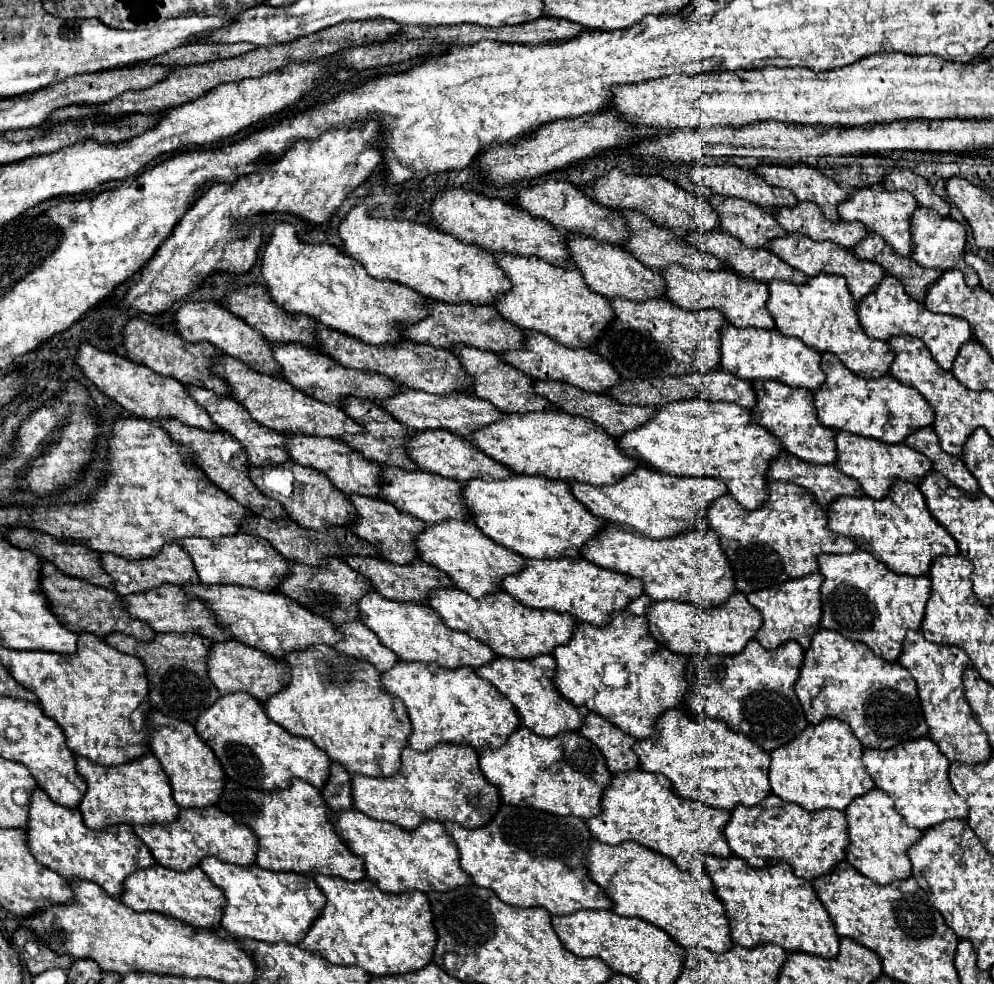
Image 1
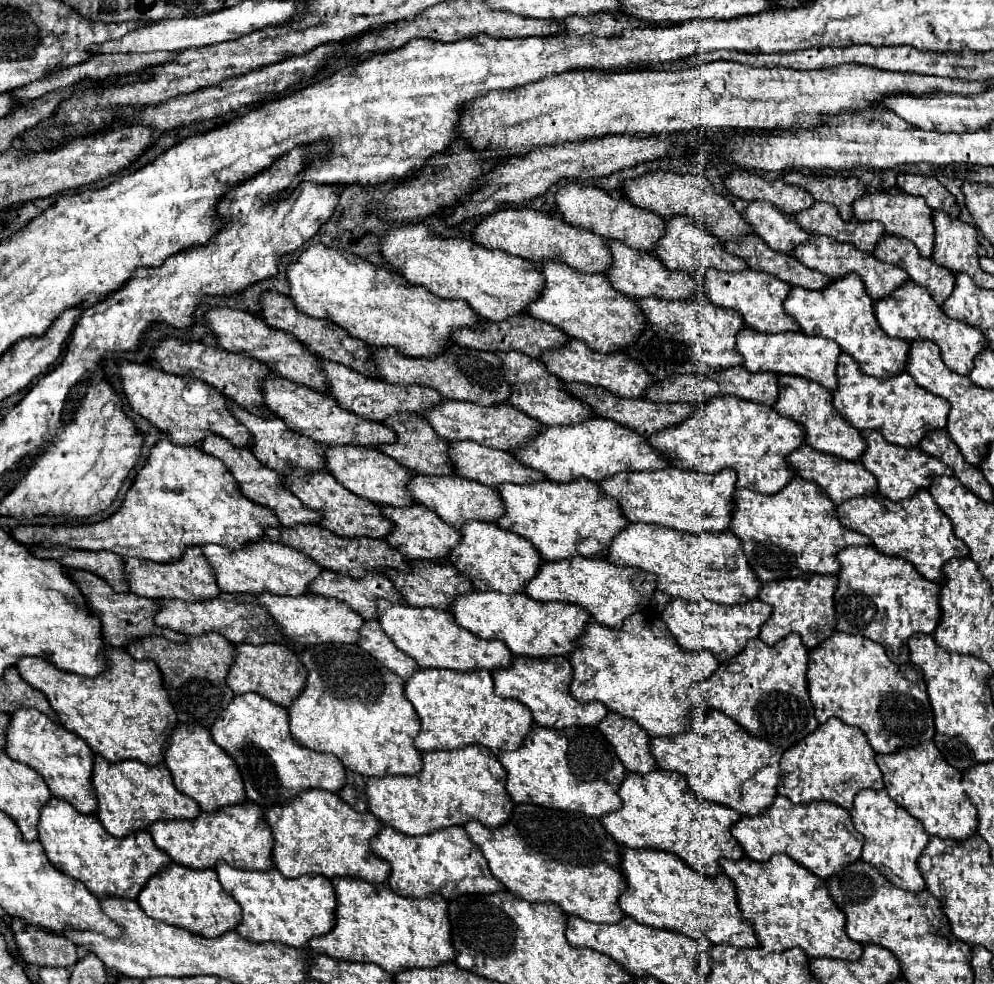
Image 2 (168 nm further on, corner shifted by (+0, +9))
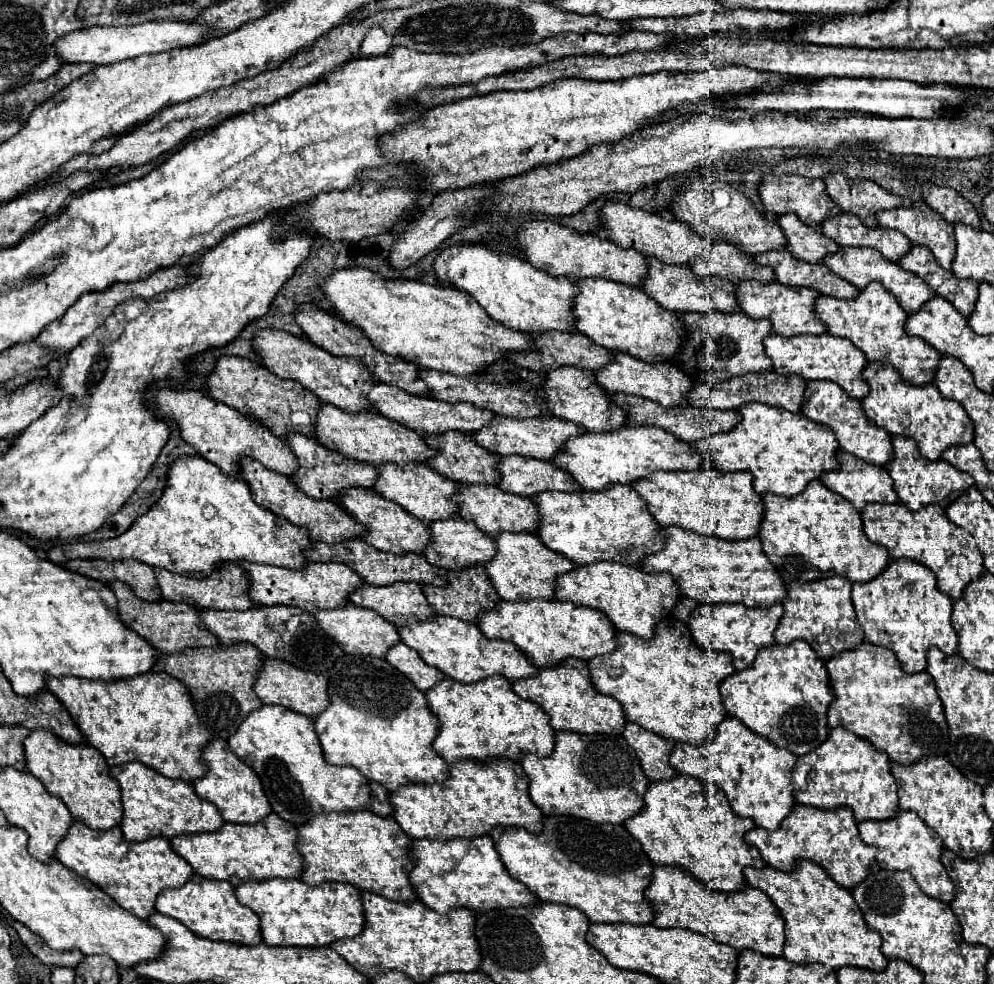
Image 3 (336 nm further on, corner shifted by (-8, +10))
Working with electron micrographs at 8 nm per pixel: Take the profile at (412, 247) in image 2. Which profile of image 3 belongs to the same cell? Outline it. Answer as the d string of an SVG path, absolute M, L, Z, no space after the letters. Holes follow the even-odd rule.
M456 243L442 249L434 261L434 271L440 281L470 293L494 321L510 329L524 333L538 333L542 329L574 331L570 309L578 291L576 283L568 277L552 277L510 253L470 243Z

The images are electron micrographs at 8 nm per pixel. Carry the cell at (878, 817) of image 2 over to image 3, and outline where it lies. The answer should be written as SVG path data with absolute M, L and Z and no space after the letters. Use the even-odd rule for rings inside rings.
M900 811L892 819L860 821L858 829L860 829L862 841L878 847L876 861L878 861L878 865L882 869L908 871L926 895L930 895L930 897L934 897L938 901L944 901L944 903L950 903L954 899L954 883L950 881L946 869L940 863L940 853L944 849L942 839L938 837L938 833L934 833L934 829L930 829L918 817L918 813L914 813L914 811Z

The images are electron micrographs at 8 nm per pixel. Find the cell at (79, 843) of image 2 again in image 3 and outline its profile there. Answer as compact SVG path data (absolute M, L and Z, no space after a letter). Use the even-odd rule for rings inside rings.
M74 819L68 835L56 847L56 859L78 873L80 877L98 885L106 895L110 895L122 909L132 915L146 919L154 909L154 901L164 887L178 887L190 879L192 867L178 853L172 851L166 837L152 837L140 843L126 841L120 837L120 829L112 827L106 831L90 829L80 819Z

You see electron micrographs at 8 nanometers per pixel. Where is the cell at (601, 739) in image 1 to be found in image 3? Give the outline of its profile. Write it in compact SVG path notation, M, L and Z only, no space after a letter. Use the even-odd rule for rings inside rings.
M626 723L622 735L628 741L628 745L636 751L636 757L640 759L640 765L648 779L662 781L676 777L676 771L668 763L668 755L674 747L674 741L646 731L636 723Z

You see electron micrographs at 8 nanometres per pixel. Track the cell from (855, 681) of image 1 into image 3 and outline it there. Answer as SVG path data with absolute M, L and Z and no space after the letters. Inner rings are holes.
M872 643L834 655L826 661L834 701L828 707L828 725L844 727L868 739L878 751L886 751L892 761L910 765L924 755L946 755L948 725L944 707L930 673L902 671L896 655Z

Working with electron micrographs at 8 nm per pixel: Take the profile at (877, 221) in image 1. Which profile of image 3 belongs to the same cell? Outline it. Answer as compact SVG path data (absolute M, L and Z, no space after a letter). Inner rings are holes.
M896 207L896 209L886 209L886 211L878 211L876 213L878 225L880 227L890 227L890 229L898 229L902 231L912 245L924 245L932 251L932 255L936 257L936 263L942 269L950 269L950 261L954 259L954 225L948 223L946 219L942 219L936 211L932 211L930 207Z

